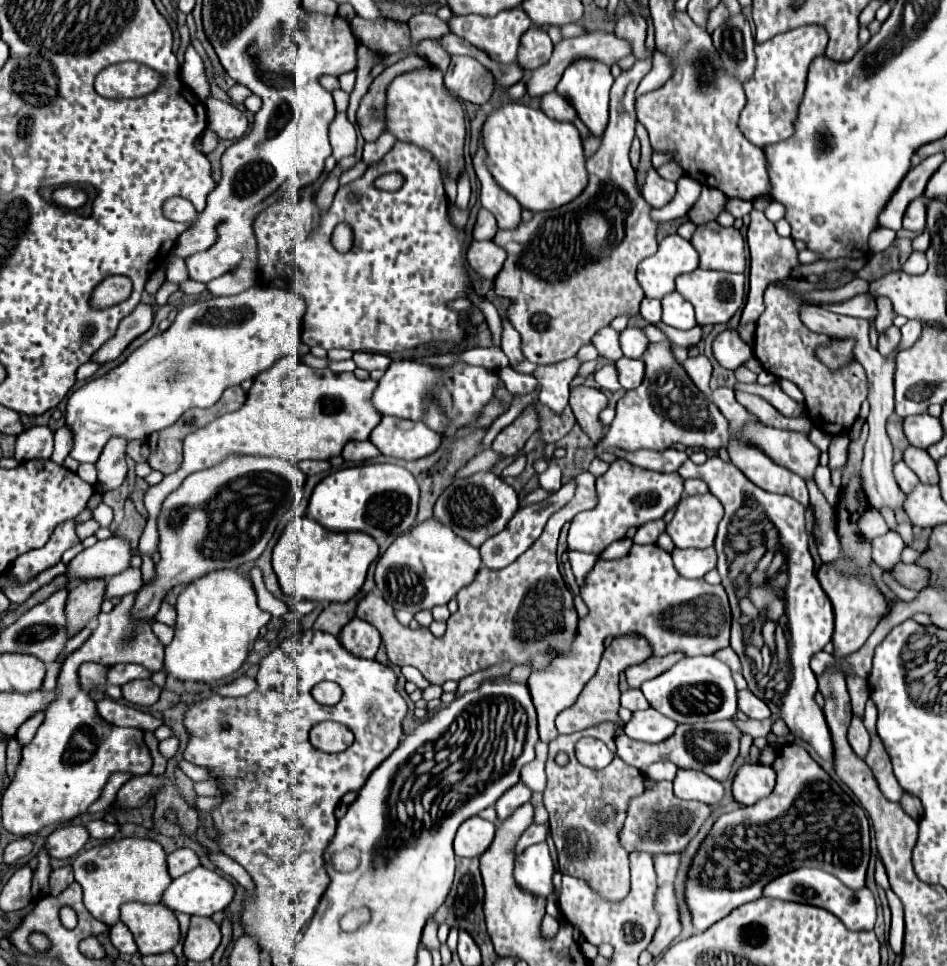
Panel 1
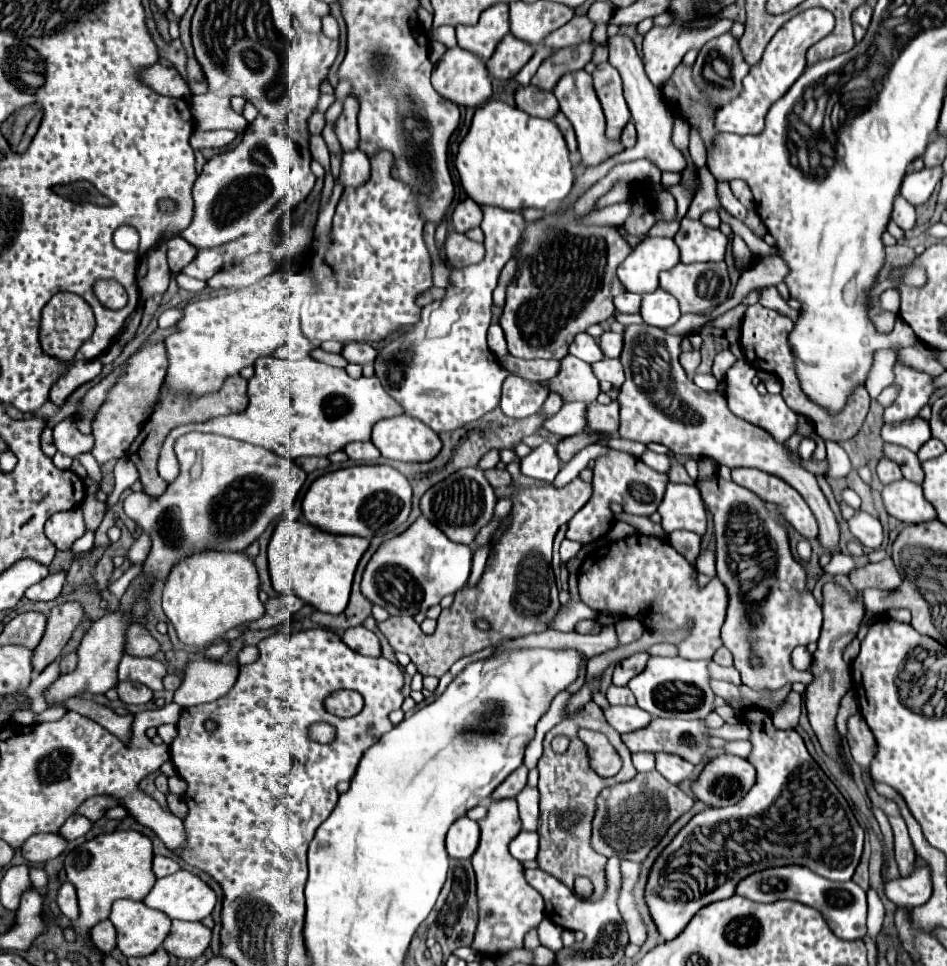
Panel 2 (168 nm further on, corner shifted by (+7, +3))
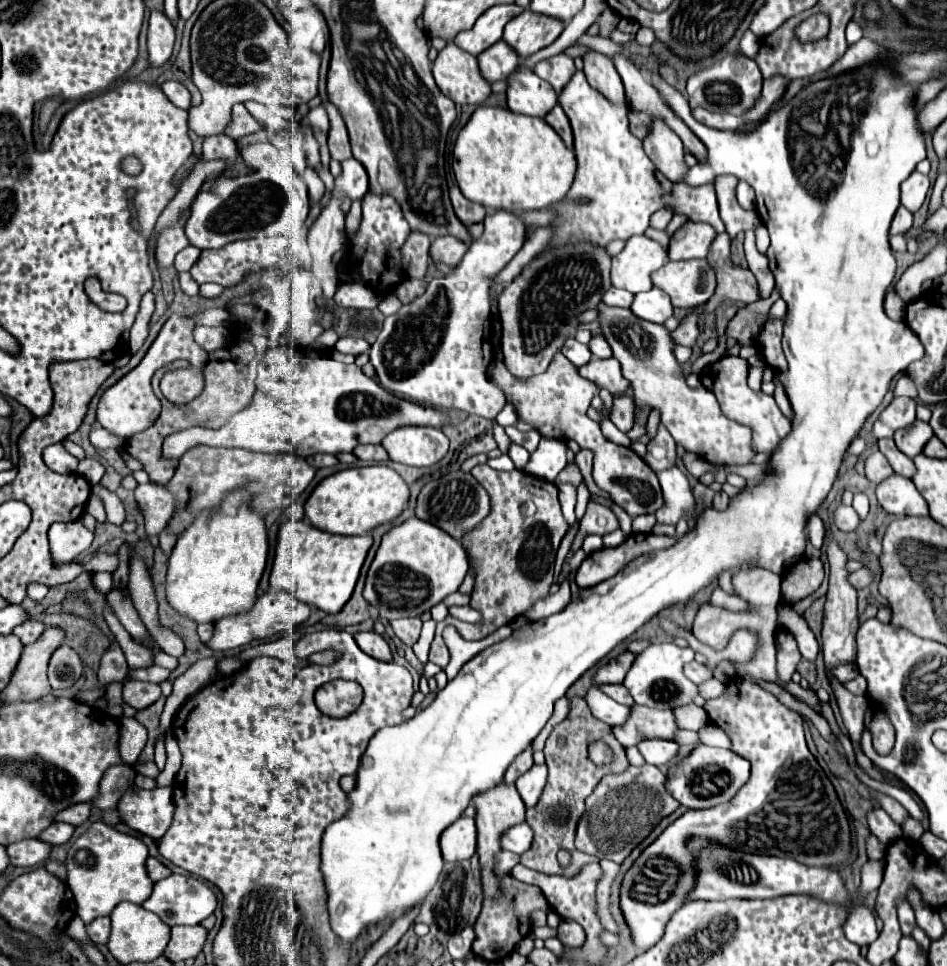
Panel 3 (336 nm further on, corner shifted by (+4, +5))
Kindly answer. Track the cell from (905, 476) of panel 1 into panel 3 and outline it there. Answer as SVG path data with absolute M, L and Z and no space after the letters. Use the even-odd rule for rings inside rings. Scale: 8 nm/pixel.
M874 451L872 455L868 455L866 463L864 463L864 469L866 469L866 477L872 481L872 483L880 483L884 481L888 475L892 475L892 467L888 467L888 461L884 459L884 455L880 455L880 451Z

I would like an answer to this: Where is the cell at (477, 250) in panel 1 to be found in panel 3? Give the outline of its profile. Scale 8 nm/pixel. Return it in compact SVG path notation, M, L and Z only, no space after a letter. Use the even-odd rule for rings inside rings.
M436 237L430 245L428 255L434 263L440 261L450 267L456 267L464 257L464 251L468 251L466 243L460 243L458 239L452 239L452 237Z

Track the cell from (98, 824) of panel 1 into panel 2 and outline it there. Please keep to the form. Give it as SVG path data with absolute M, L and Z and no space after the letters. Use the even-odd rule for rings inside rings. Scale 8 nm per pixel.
M75 813L75 815L71 815L71 817L65 821L65 825L61 827L59 833L61 833L63 837L67 837L67 841L73 841L73 839L79 839L79 837L83 837L85 833L89 833L91 827L93 827L93 821L89 821L87 817Z

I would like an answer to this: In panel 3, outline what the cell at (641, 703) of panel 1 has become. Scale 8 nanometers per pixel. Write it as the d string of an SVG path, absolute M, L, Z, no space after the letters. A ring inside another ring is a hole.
M600 685L600 689L608 697L612 697L614 701L618 701L618 703L622 703L626 707L632 707L634 705L634 699L630 697L630 693L628 693L628 689L624 685Z

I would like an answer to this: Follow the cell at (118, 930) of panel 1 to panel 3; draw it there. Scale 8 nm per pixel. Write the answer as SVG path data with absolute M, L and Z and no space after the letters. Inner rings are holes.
M98 917L90 925L86 925L86 933L92 943L106 943L110 935L110 919L108 917Z

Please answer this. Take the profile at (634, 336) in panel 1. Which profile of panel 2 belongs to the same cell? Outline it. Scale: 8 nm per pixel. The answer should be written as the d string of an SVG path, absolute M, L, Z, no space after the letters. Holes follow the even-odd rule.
M605 331L599 339L599 345L601 345L601 351L605 351L605 357L619 357L623 351L623 335Z

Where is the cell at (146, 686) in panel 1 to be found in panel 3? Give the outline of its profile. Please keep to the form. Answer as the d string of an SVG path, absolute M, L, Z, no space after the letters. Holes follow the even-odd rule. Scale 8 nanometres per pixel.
M130 679L124 683L124 701L136 711L150 707L160 699L160 685Z

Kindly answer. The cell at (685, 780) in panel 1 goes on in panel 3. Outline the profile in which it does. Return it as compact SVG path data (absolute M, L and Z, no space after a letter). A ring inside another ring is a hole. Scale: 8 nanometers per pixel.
M646 739L638 743L638 751L650 765L666 765L678 755L678 745L668 739Z

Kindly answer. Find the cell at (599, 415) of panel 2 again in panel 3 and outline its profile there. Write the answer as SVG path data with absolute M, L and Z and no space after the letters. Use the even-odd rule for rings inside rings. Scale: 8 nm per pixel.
M618 395L614 399L614 411L612 411L610 419L614 421L614 425L620 431L628 433L634 425L634 399L628 395Z

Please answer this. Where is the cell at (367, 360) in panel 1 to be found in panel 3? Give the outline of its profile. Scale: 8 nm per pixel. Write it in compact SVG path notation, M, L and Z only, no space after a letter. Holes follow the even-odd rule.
M342 337L336 341L336 349L340 353L350 353L350 355L360 355L368 351L368 343L364 339L354 339L354 337Z

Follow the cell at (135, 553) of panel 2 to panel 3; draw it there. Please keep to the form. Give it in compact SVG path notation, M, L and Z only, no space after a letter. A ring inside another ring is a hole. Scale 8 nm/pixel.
M158 483L139 484L134 491L136 505L140 507L148 535L160 533L176 513L176 499L166 489L166 485Z

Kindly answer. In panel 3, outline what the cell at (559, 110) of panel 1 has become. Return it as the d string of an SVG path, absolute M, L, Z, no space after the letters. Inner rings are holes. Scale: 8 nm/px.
M520 65L508 77L506 103L508 109L512 109L514 113L544 117L558 103L558 95L550 87L550 83L546 83L534 71Z

